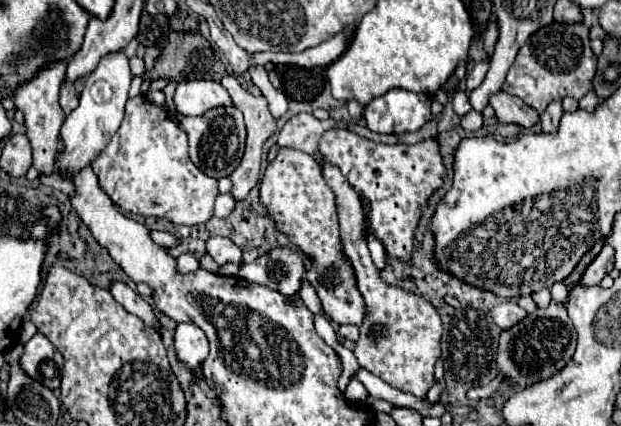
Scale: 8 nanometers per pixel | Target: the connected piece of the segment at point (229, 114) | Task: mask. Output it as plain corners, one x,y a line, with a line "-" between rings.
153,91
153,93
147,93
145,97
151,99
151,103
155,103
157,107
163,107
171,115
171,119
187,133
189,157
205,175
221,179
221,177
229,177
235,171
235,167
241,163
243,149
245,149
245,123
243,123
243,113
237,107
233,107
233,105
215,107
201,117
185,117
177,111
171,111
165,105
163,91

